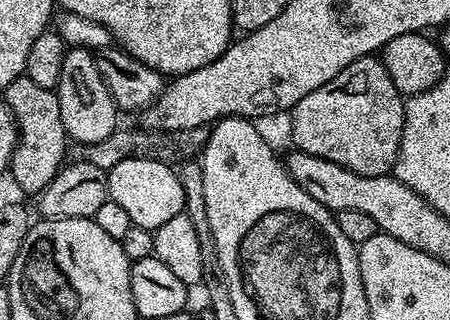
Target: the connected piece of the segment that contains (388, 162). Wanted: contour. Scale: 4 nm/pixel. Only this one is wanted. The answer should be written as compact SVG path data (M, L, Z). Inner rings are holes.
M374 55L361 58L325 86L305 94L290 109L291 136L301 152L337 162L362 176L385 176L394 169L403 137L404 97L400 96L389 70Z

